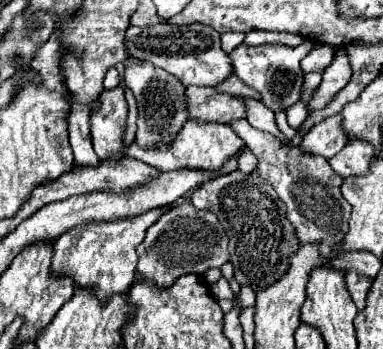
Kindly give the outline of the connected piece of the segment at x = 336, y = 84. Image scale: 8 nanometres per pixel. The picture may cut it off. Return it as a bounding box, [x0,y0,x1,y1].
[306,50,352,112]

